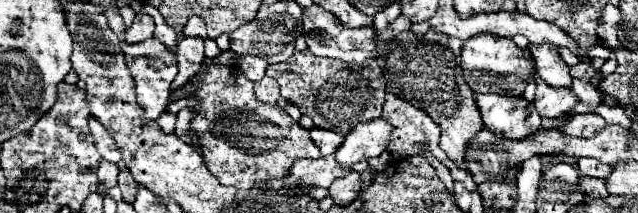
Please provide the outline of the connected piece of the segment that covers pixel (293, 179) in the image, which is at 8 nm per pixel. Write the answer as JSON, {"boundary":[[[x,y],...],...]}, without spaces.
{"boundary":[[[334,155],[318,159],[299,159],[293,165],[287,179],[269,181],[269,187],[281,189],[281,187],[297,187],[299,183],[307,183],[313,187],[328,189],[337,177],[343,177],[350,171],[351,169],[340,166]]]}

